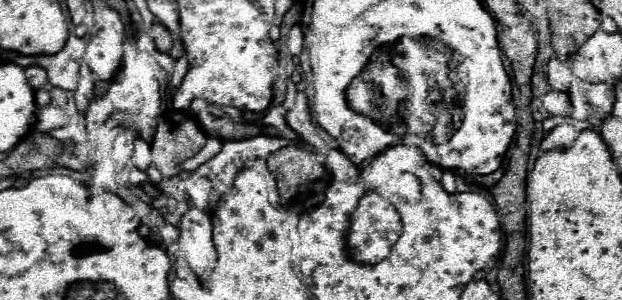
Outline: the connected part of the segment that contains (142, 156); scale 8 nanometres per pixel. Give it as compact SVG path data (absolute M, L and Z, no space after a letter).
M135 139L133 141L133 157L131 157L131 163L139 171L147 171L151 167L151 149L141 139Z

